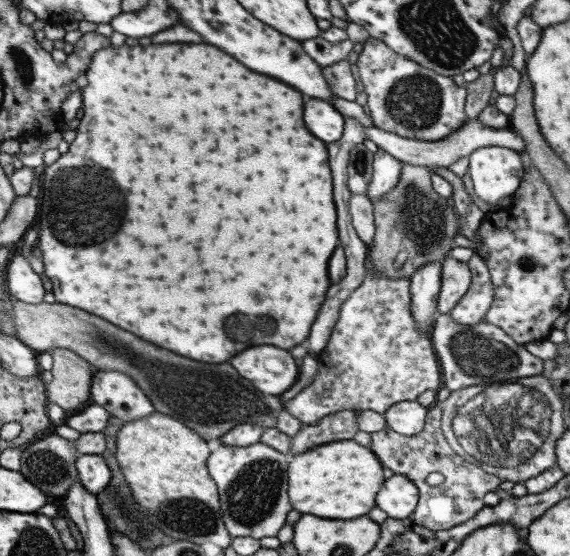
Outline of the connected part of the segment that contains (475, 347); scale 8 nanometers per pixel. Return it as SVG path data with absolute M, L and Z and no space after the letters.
M437 313L430 339L441 367L443 386L452 392L473 385L512 383L517 378L531 377L543 371L543 360L485 319L467 325L453 321L449 314Z

